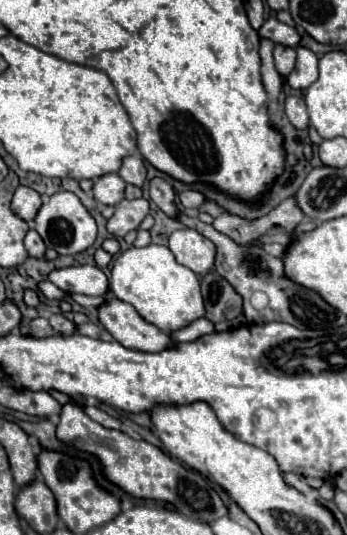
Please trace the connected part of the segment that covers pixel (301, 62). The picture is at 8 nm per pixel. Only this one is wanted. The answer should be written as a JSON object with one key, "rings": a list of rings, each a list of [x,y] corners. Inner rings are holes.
{"rings":[[[296,47],[298,59],[294,71],[288,75],[288,85],[296,91],[308,89],[316,79],[318,79],[318,57],[306,49],[306,47]]]}

